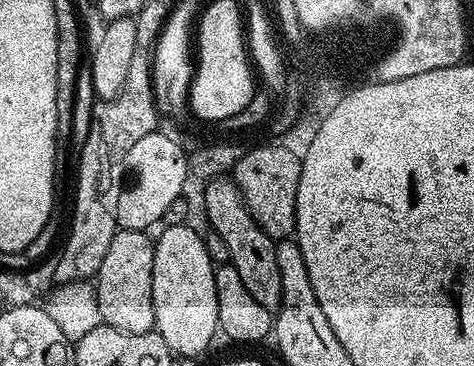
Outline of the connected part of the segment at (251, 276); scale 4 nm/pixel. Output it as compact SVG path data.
M218 177L208 180L205 186L204 218L208 226L227 243L230 254L229 263L239 273L243 286L251 292L251 297L259 301L271 313L281 306L283 297L283 281L279 273L277 260L277 243L251 217L247 205L243 201L237 184L229 177Z

